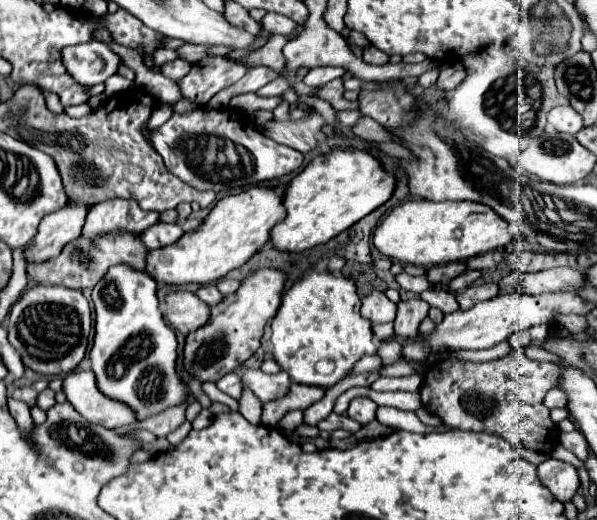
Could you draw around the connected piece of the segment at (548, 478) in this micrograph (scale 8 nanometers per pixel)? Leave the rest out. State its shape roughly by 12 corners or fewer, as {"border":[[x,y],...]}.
{"border":[[545,459],[537,467],[541,483],[559,501],[579,487],[571,463]]}

